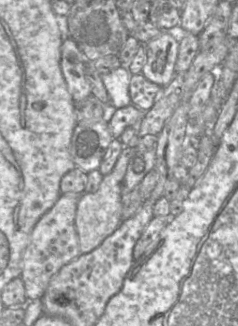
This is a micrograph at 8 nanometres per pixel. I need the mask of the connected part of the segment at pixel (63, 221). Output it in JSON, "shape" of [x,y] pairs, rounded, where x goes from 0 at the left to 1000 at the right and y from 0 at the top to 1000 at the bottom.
{"shape":[[[256,595],[227,632],[151,681],[92,791],[84,853],[101,865],[118,923],[172,920],[214,853],[336,782],[315,696],[319,644],[345,595]]]}

